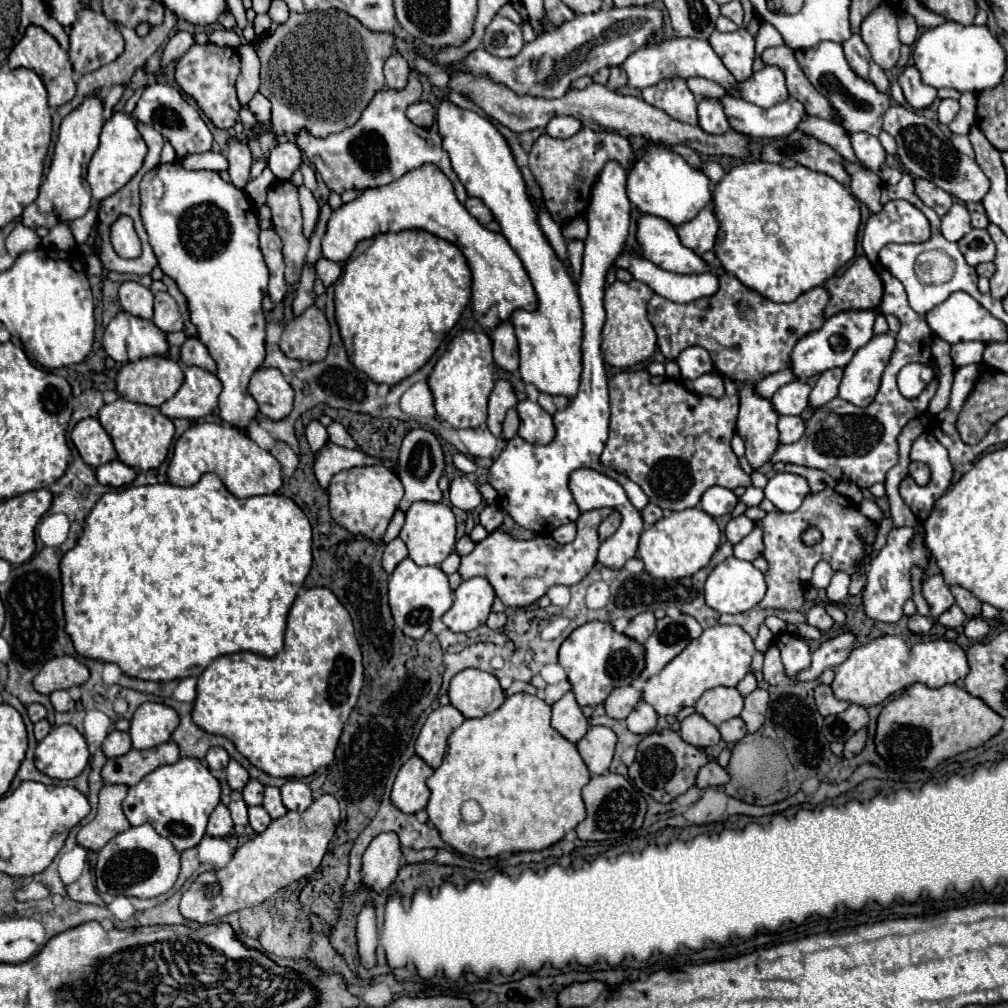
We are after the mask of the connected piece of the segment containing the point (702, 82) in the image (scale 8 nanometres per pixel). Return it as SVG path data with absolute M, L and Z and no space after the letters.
M698 76L696 78L688 78L686 84L692 90L692 94L698 96L698 100L700 98L722 98L726 94L724 88L718 86L716 82L706 80L706 78L698 78Z

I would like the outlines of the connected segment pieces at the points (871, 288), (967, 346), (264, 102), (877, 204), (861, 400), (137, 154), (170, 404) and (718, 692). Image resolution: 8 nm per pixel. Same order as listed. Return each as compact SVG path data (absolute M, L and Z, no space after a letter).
M858 256L842 274L826 280L830 302L824 316L830 318L844 310L876 310L878 294L884 292L884 284L866 256Z
M958 342L958 344L952 344L952 360L954 360L954 366L966 366L966 364L978 364L980 360L970 360L970 350L974 350L974 346L980 346L976 350L980 350L980 358L984 354L984 344L982 342Z
M260 92L252 98L252 102L248 104L248 108L250 108L252 114L258 118L258 122L268 122L268 120L270 120L270 102L268 102L268 98L264 98Z
M844 160L846 170L852 176L852 184L850 184L850 192L868 206L868 210L872 214L878 214L882 210L882 202L880 202L880 190L882 190L882 178L876 172L870 170L862 170L856 164L850 164L848 160Z
M880 334L874 336L866 346L862 346L850 364L844 368L844 378L840 382L840 398L856 404L868 406L880 386L880 376L894 350L894 336Z
M114 112L112 118L106 120L106 124L102 126L100 146L94 152L92 162L87 168L86 180L90 185L92 198L100 202L118 192L140 170L144 156L146 156L146 142L138 132L136 122L122 112Z
M184 368L184 384L182 388L166 400L160 410L168 418L188 418L196 420L208 416L218 406L218 396L222 390L216 374L202 368Z
M718 686L702 694L702 698L696 702L696 712L714 726L720 726L726 720L736 718L742 712L742 706L744 698L736 688Z

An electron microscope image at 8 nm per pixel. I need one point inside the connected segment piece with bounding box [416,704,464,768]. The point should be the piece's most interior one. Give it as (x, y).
(431, 743)

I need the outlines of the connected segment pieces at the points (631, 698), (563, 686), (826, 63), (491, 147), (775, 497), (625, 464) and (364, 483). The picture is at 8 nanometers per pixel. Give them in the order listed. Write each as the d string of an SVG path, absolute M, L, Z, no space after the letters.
M626 686L626 688L614 688L610 692L610 696L606 698L604 706L606 706L606 714L610 718L616 718L616 720L624 720L636 706L636 702L642 698L642 692L632 688L632 686Z
M564 680L564 682L560 682L560 684L554 684L554 686L546 686L546 702L548 704L554 704L556 700L560 700L568 690L572 688L572 684L568 682L568 680Z
M820 42L812 48L804 48L804 50L796 50L796 60L800 64L800 68L804 70L806 78L810 80L810 84L830 100L830 104L838 110L838 114L842 116L842 126L846 128L846 132L868 132L868 134L878 134L882 130L882 116L890 106L890 98L888 94L876 90L876 86L872 86L872 82L856 76L852 72L852 68L848 66L844 52L842 52L842 44L836 42Z
M440 100L438 108L436 108L436 122L438 122L438 132L442 136L442 146L448 152L452 168L458 174L460 182L464 184L468 196L480 198L492 210L494 218L502 226L502 234L506 236L508 244L522 260L522 264L532 280L532 286L536 290L538 310L536 312L516 310L512 314L512 324L514 324L518 348L520 348L520 378L524 384L536 386L538 392L544 392L550 396L574 398L578 392L580 374L582 374L582 306L580 306L576 282L570 278L564 264L558 260L558 256L550 248L548 240L544 238L544 234L536 222L534 204L530 202L524 178L512 158L512 152L510 152L504 136L498 132L498 128L488 118L476 114L474 110L462 110L456 104L452 104L450 100Z
M778 472L768 480L764 494L780 512L794 512L802 506L804 498L810 494L808 482L798 474Z
M646 370L620 372L608 380L610 390L610 438L602 452L602 464L616 472L626 474L636 482L652 504L662 510L686 510L700 504L702 494L712 486L738 488L752 486L750 476L740 468L736 454L730 448L730 440L736 434L736 414L738 414L738 396L736 384L726 380L724 398L716 400L710 396L698 396L684 388L680 380L664 380L662 384L652 384Z
M366 466L366 468L352 468L336 474L330 482L330 514L332 518L344 526L352 534L362 534L374 542L378 542L386 526L398 508L398 502L404 494L402 482L394 470L386 466Z

